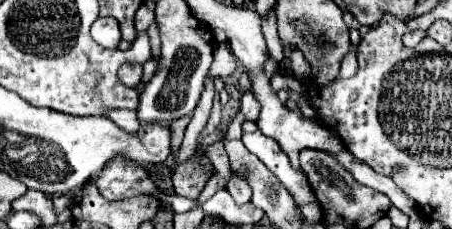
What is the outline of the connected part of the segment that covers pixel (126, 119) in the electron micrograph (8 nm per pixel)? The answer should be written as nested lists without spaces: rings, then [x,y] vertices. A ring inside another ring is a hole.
[[[121,109],[121,111],[117,111],[117,113],[111,113],[109,119],[111,119],[111,121],[121,121],[119,127],[125,129],[125,131],[131,129],[131,133],[137,133],[137,127],[141,127],[139,121],[133,117],[133,111],[123,111],[123,109]]]

